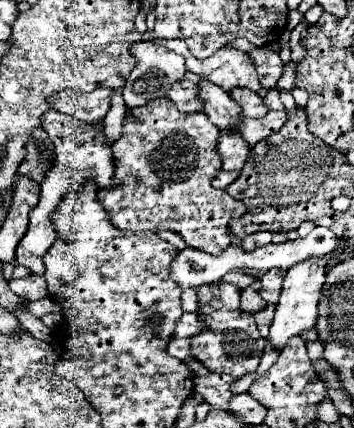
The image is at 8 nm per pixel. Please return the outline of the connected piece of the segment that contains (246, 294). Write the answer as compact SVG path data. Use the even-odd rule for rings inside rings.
M253 281L247 289L241 291L241 309L243 311L253 313L253 311L261 311L265 307L265 301L259 297L259 289L261 289L261 283Z

